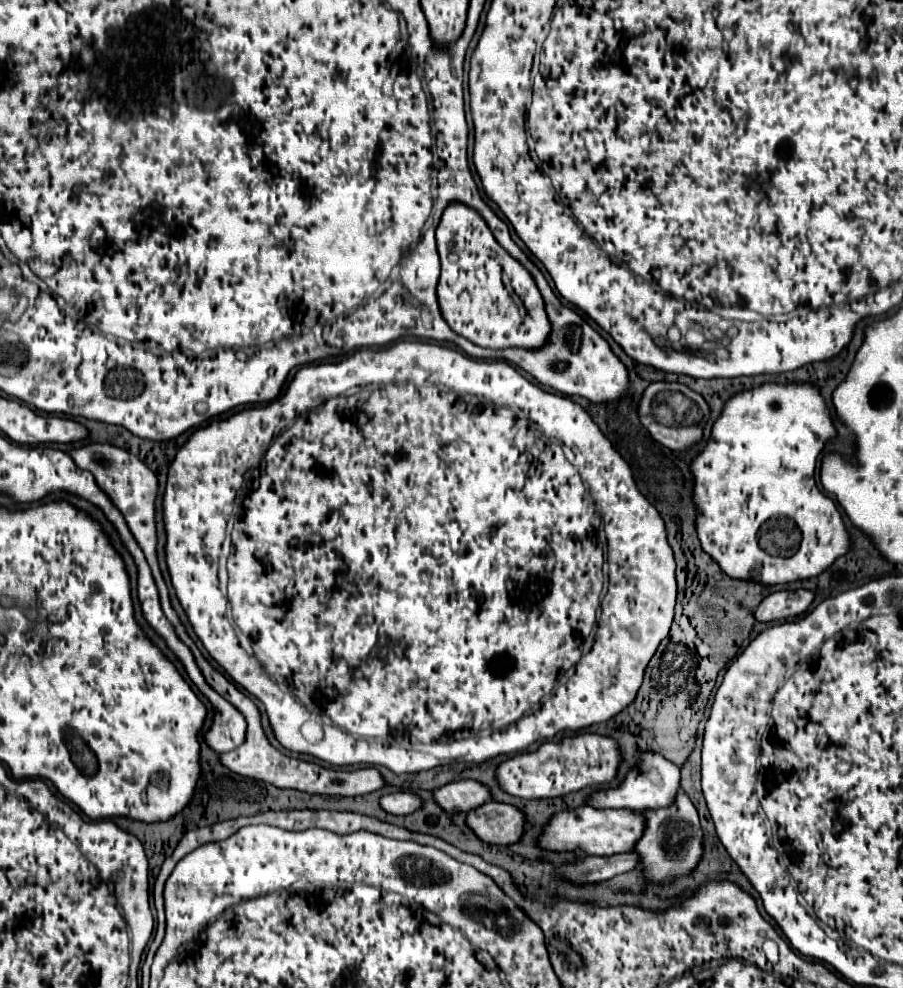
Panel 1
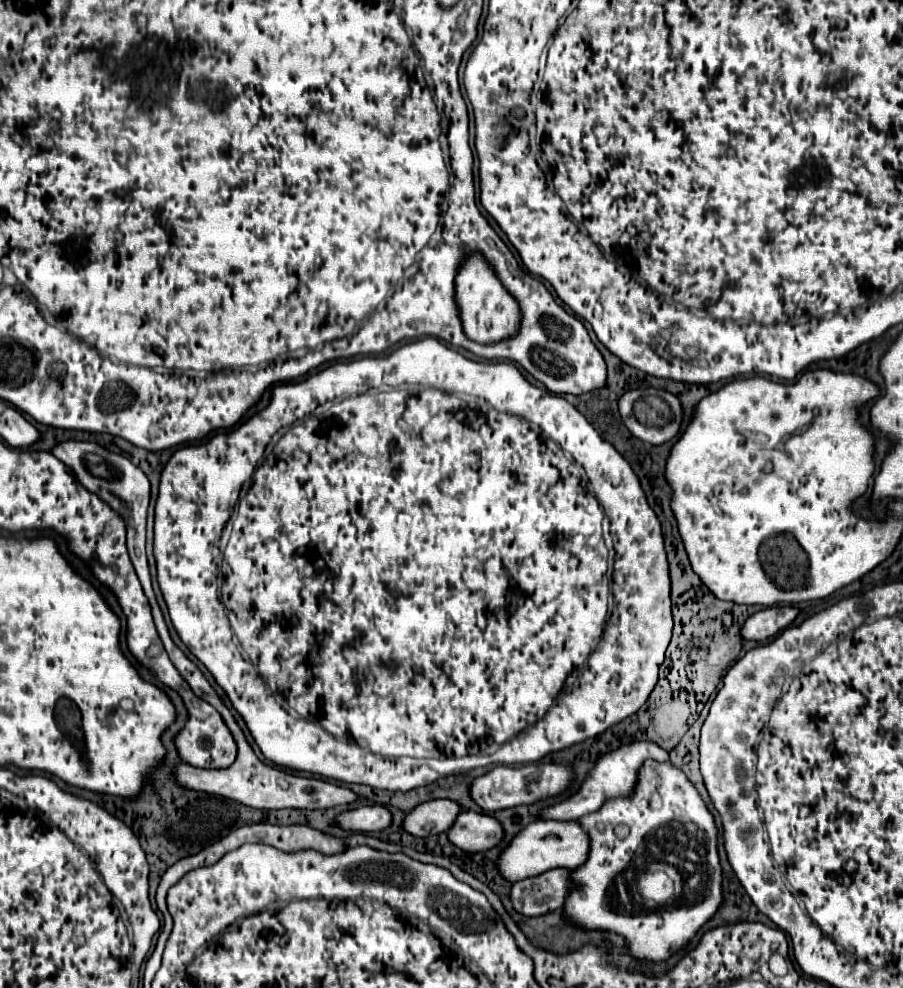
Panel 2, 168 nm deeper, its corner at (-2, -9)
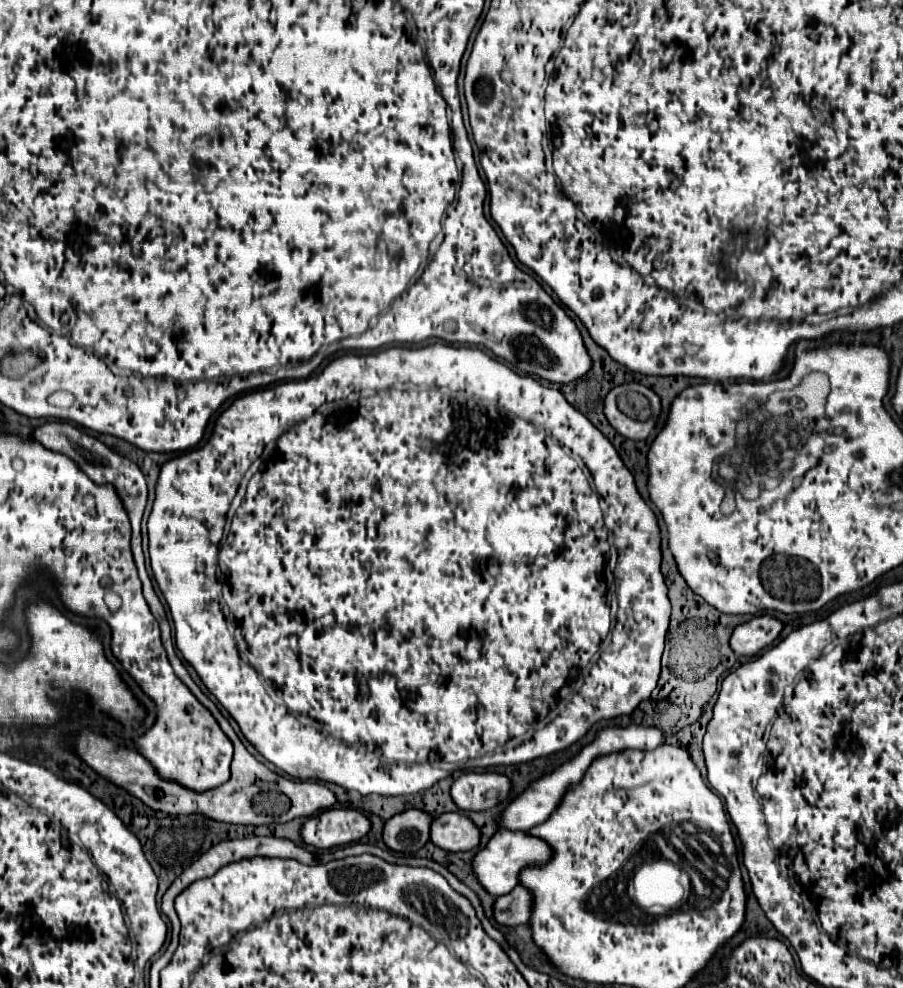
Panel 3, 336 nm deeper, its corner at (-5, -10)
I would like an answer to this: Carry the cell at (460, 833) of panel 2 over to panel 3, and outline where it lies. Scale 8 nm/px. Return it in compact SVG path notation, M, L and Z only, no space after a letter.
M442 813L434 819L430 841L446 851L472 851L480 845L480 829L462 813Z

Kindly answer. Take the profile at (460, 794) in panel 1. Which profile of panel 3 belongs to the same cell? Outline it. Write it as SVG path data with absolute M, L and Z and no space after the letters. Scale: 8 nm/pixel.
M406 809L384 825L384 843L398 853L416 853L430 839L434 817L422 809Z

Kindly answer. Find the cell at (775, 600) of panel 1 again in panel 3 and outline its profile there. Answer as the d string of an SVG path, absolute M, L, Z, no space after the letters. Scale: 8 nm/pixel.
M758 615L750 621L738 625L732 633L730 645L740 655L756 655L764 647L772 645L772 641L780 635L782 623L772 615Z

